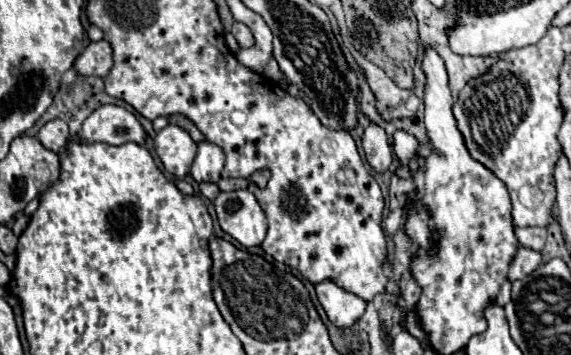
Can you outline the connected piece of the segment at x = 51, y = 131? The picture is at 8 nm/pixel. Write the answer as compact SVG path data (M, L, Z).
M53 119L49 123L45 123L39 133L37 133L37 139L41 141L41 145L53 153L59 153L67 141L69 141L69 127L65 121L61 119Z

